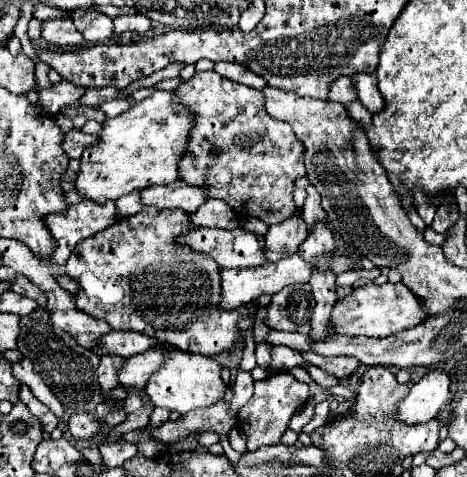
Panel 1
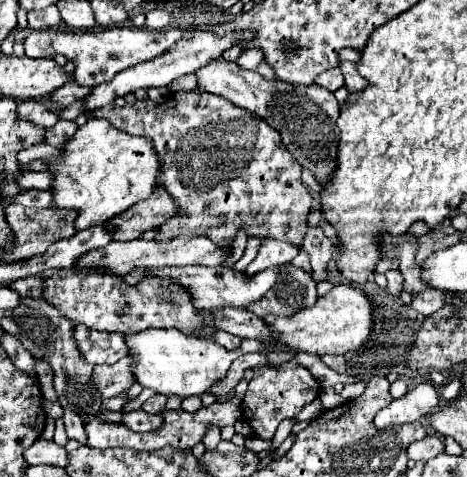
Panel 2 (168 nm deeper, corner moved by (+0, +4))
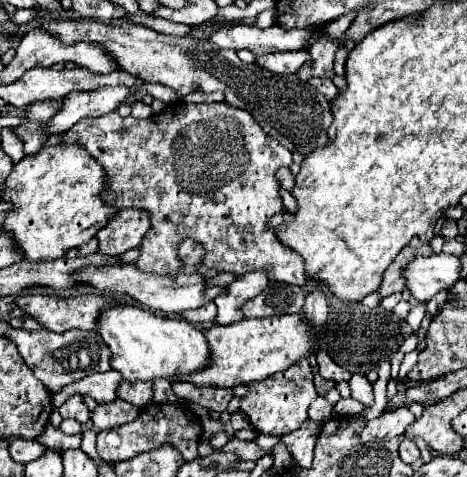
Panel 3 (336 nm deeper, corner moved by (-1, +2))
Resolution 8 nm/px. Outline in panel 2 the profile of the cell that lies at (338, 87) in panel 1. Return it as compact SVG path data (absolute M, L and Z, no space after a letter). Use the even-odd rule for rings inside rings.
M338 68L326 70L322 76L316 78L316 84L322 86L322 88L326 88L326 90L330 90L330 92L336 92L336 90L344 84L344 80L342 80L342 72L340 72Z

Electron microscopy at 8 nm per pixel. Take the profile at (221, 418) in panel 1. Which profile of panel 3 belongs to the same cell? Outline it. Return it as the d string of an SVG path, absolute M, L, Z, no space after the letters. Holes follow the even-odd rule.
M115 400L111 404L99 404L91 412L91 420L97 430L111 430L121 424L133 422L137 418L137 414L139 414L137 406L133 406L125 400Z

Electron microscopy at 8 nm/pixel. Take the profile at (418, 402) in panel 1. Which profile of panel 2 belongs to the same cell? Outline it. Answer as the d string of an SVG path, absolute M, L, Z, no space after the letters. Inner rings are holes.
M418 384L414 390L410 390L404 398L392 400L386 408L382 408L374 416L374 426L386 428L392 424L408 424L416 422L430 412L434 412L438 406L438 392L432 384Z

